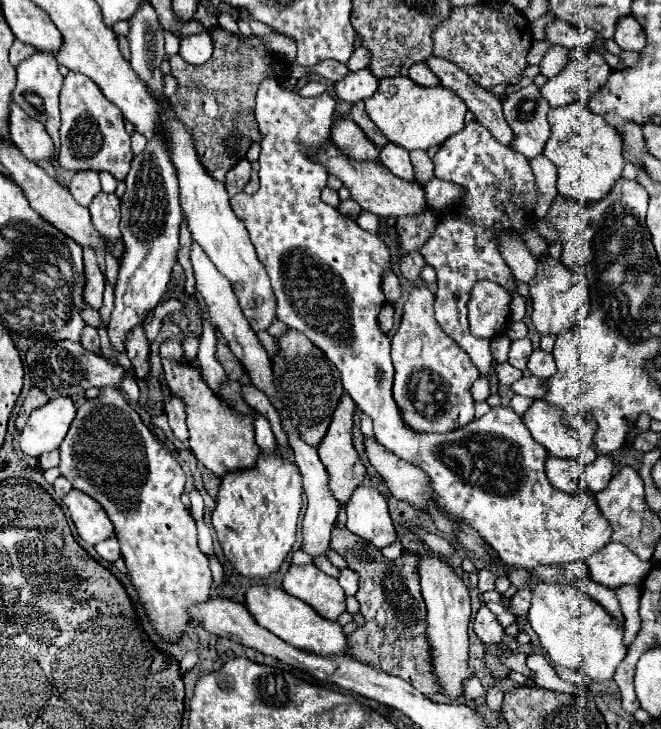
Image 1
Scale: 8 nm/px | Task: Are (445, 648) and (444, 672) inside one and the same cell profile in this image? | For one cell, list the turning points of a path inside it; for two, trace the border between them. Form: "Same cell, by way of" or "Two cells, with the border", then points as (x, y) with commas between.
Same cell, by way of (445, 660)

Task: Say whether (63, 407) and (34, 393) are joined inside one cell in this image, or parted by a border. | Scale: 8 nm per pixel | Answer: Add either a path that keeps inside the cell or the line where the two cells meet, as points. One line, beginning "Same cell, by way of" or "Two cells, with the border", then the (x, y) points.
Two cells, with the border (19, 432), (26, 425), (30, 413), (33, 413), (34, 409), (39, 409), (42, 405), (48, 403), (49, 400)

